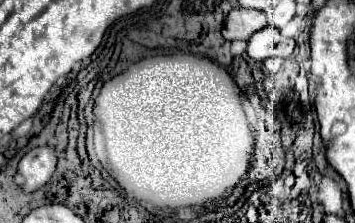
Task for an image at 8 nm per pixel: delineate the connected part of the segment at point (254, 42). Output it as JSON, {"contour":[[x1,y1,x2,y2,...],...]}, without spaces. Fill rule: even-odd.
{"contour":[[273,24,257,30,257,34,253,34,249,40,247,40,247,54,253,58,253,60,265,60,265,58,271,58,271,56,279,56,279,44,283,42,281,38,281,32,279,28,275,28]]}

